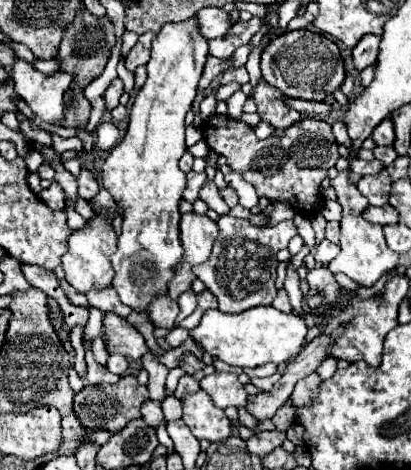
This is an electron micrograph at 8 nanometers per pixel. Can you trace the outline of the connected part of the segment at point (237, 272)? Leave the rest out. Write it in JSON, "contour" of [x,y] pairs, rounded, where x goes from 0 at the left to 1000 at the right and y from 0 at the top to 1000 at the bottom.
{"contour":[[[545,457],[530,466],[535,500],[521,513],[511,555],[472,568],[472,585],[521,623],[540,666],[589,666],[608,653],[657,649],[672,632],[672,538],[701,526],[701,513],[720,500],[710,470],[686,470],[672,483],[618,483],[594,466]]]}

